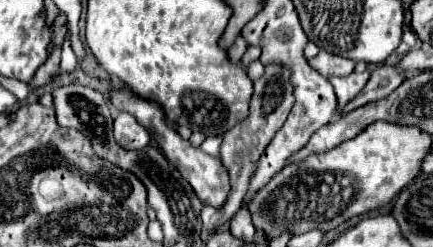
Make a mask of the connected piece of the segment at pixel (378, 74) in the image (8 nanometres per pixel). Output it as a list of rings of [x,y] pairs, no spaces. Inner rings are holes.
[[[392,65],[376,67],[376,69],[372,71],[370,81],[368,81],[366,87],[362,89],[362,93],[358,93],[352,101],[348,101],[348,103],[344,105],[344,109],[342,109],[342,113],[336,115],[336,117],[342,117],[342,115],[350,113],[350,111],[356,109],[356,107],[362,107],[362,105],[366,105],[366,103],[370,103],[370,101],[376,101],[376,99],[382,99],[382,97],[390,95],[402,81],[404,81],[404,77],[402,77],[402,73],[398,73],[396,67],[392,67]]]

